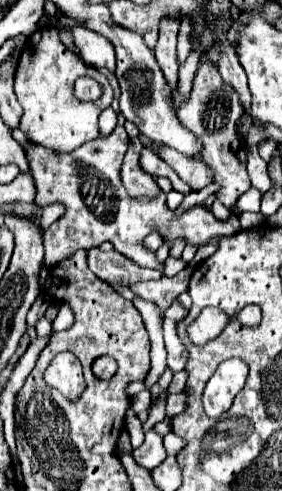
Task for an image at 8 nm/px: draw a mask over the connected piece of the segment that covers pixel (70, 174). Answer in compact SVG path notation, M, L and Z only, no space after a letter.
M117 126L111 136L85 142L69 154L57 154L37 144L31 144L27 148L27 160L37 186L35 202L39 206L49 206L53 202L63 202L67 206L65 216L51 224L43 236L47 268L57 266L81 248L101 246L101 242L111 240L113 248L133 260L137 266L163 272L163 264L143 244L145 236L153 230L163 232L164 242L170 248L177 239L184 239L186 245L199 248L211 236L233 235L242 229L235 215L230 215L226 221L215 220L215 216L201 206L175 216L175 212L165 206L165 192L159 192L157 198L129 198L119 178L119 168L127 146L129 138L125 128Z

